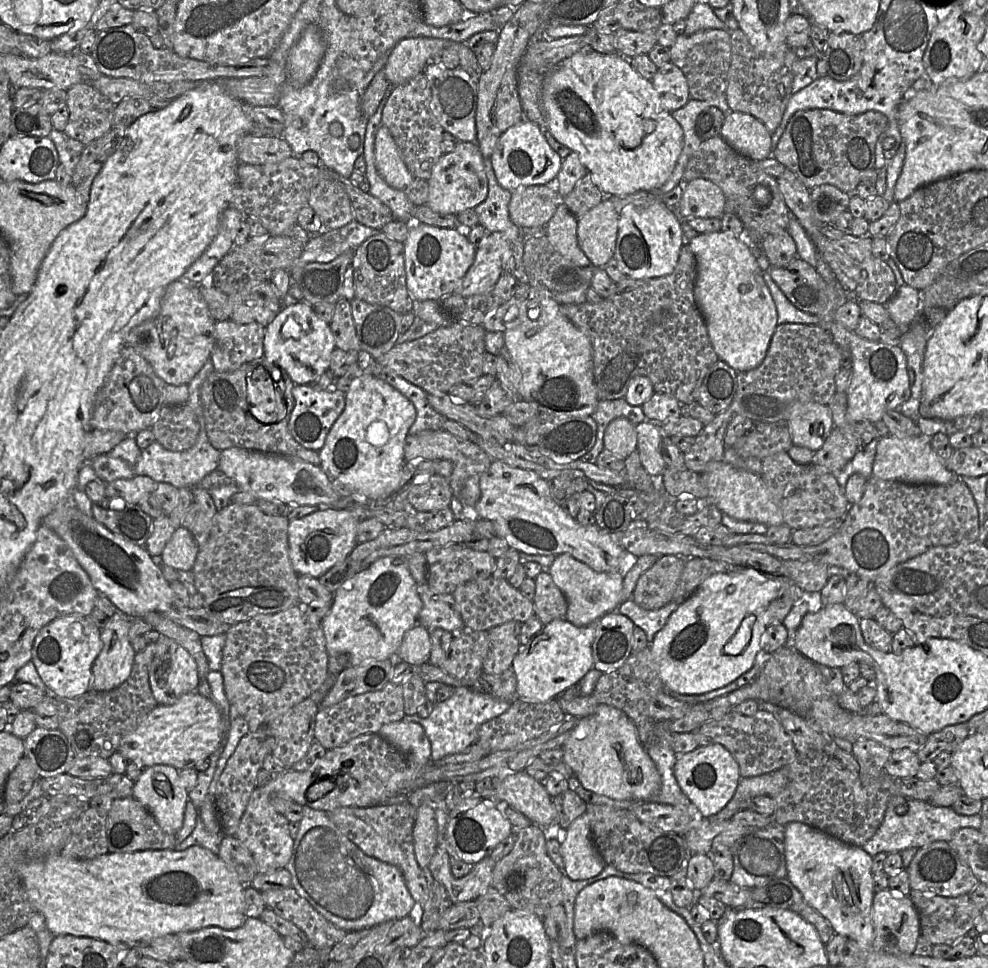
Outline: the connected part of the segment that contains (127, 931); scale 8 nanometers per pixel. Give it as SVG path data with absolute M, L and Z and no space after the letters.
M194 845L185 850L175 849L163 850L143 850L137 852L110 853L97 856L92 859L74 859L64 857L60 853L46 859L24 861L19 866L19 875L28 899L45 917L48 929L55 935L73 935L77 937L89 937L99 939L108 943L128 943L134 944L143 940L150 940L167 934L179 934L200 930L202 928L216 926L226 930L236 929L242 926L247 917L245 915L245 888L236 874L226 865L226 863L210 850Z

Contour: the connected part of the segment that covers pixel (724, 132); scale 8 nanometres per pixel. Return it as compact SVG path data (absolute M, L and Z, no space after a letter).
M729 112L725 116L720 136L735 151L750 160L761 161L772 155L772 134L750 114Z

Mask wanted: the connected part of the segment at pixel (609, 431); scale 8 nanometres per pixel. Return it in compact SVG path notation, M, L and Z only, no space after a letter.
M624 417L614 419L605 431L604 449L624 460L637 449L636 425Z

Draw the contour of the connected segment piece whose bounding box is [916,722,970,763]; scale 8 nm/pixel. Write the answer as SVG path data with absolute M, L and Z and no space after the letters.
M967 722L949 725L927 735L925 744L916 753L920 763L933 762L941 752L954 752L969 735Z

